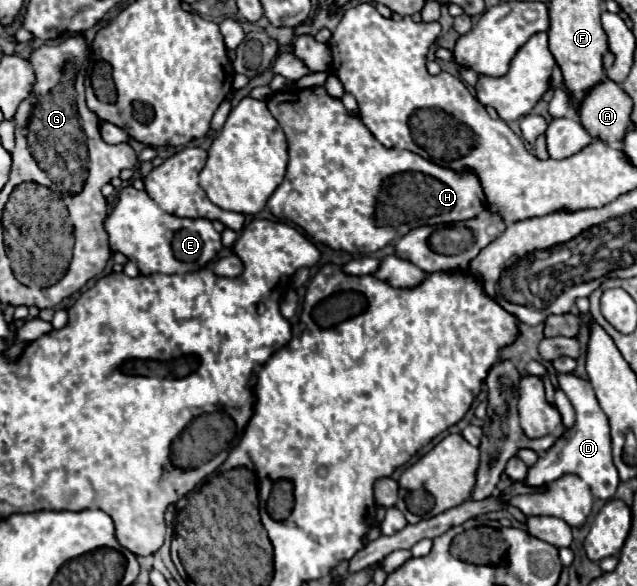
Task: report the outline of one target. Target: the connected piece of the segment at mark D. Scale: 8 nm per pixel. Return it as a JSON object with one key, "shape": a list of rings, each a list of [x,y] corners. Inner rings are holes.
{"shape":[[[559,374],[559,386],[565,392],[565,396],[571,400],[575,414],[577,414],[577,422],[573,428],[569,428],[561,434],[561,438],[547,452],[547,456],[537,460],[529,468],[523,484],[525,486],[543,486],[547,482],[557,480],[563,474],[575,472],[583,482],[589,484],[595,498],[609,500],[617,490],[619,476],[617,476],[617,468],[615,468],[613,458],[611,458],[611,436],[609,436],[607,416],[603,414],[597,398],[595,398],[593,386],[587,380],[573,376],[573,374]]]}

